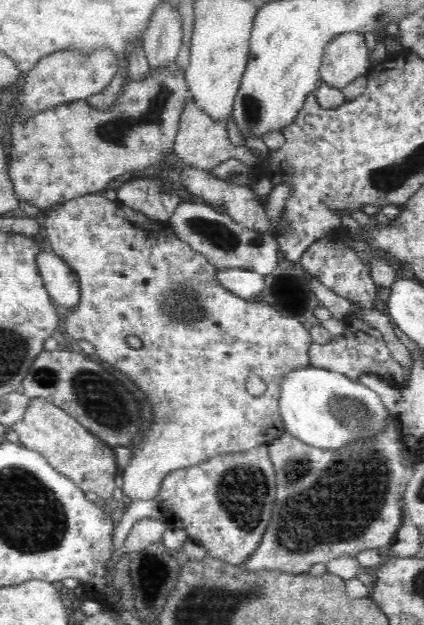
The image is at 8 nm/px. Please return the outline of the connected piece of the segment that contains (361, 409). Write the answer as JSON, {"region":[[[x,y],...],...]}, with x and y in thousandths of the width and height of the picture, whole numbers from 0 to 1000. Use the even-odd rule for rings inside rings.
{"region":[[[738,584],[700,587],[698,592],[686,592],[665,603],[656,656],[675,693],[733,714],[755,717],[797,717],[814,710],[840,707],[837,702],[856,702],[856,696],[887,698],[880,696],[880,690],[908,690],[908,683],[894,683],[894,677],[903,677],[910,682],[922,675],[922,666],[917,666],[917,659],[913,659],[884,624],[854,616],[849,610],[847,613],[828,610],[809,598],[771,594]]]}

